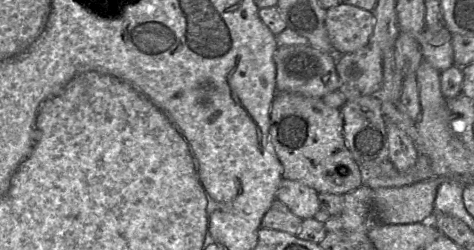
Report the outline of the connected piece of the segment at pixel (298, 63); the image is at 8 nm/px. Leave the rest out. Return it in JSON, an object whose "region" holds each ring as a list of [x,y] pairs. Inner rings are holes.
{"region":[[[310,44],[278,46],[273,56],[276,65],[277,92],[298,93],[307,97],[322,99],[339,90],[340,79],[336,71],[336,57],[322,52]]]}

